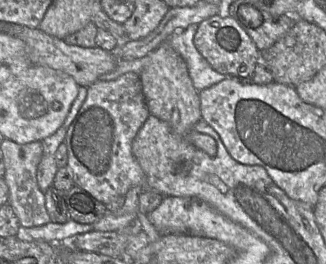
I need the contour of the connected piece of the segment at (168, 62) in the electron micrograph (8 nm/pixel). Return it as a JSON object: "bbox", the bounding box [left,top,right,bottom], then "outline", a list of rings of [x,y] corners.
{"bbox":[139,42,215,156],"outline":[[[169,42],[161,44],[147,55],[147,62],[139,77],[150,114],[166,122],[176,135],[187,138],[198,149],[215,156],[215,140],[207,134],[193,130],[194,125],[202,120],[199,93],[192,84],[185,61]]]}

